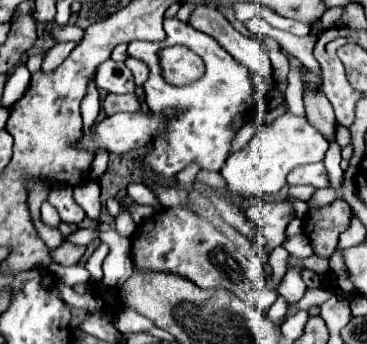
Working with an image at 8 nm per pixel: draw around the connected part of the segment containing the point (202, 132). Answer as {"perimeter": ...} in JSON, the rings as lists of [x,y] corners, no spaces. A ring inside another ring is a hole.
{"perimeter":[[[176,17],[164,19],[164,31],[166,31],[166,39],[162,43],[148,43],[148,41],[128,43],[128,55],[134,59],[140,59],[150,69],[148,81],[144,83],[148,109],[152,113],[172,111],[166,127],[154,139],[152,149],[144,157],[144,167],[162,179],[174,177],[176,173],[186,169],[190,163],[198,163],[200,169],[220,171],[232,151],[232,141],[236,137],[234,119],[240,113],[250,109],[250,103],[246,101],[246,97],[252,95],[252,87],[248,85],[252,79],[250,69],[240,65],[238,61],[234,61],[234,57],[228,55],[228,51],[222,49],[216,39],[212,39],[210,35],[206,35],[202,31],[196,31],[192,25],[182,23]],[[168,45],[186,45],[194,53],[198,53],[206,65],[204,77],[186,87],[166,85],[160,75],[156,53],[158,53],[158,49],[168,47]]]}

